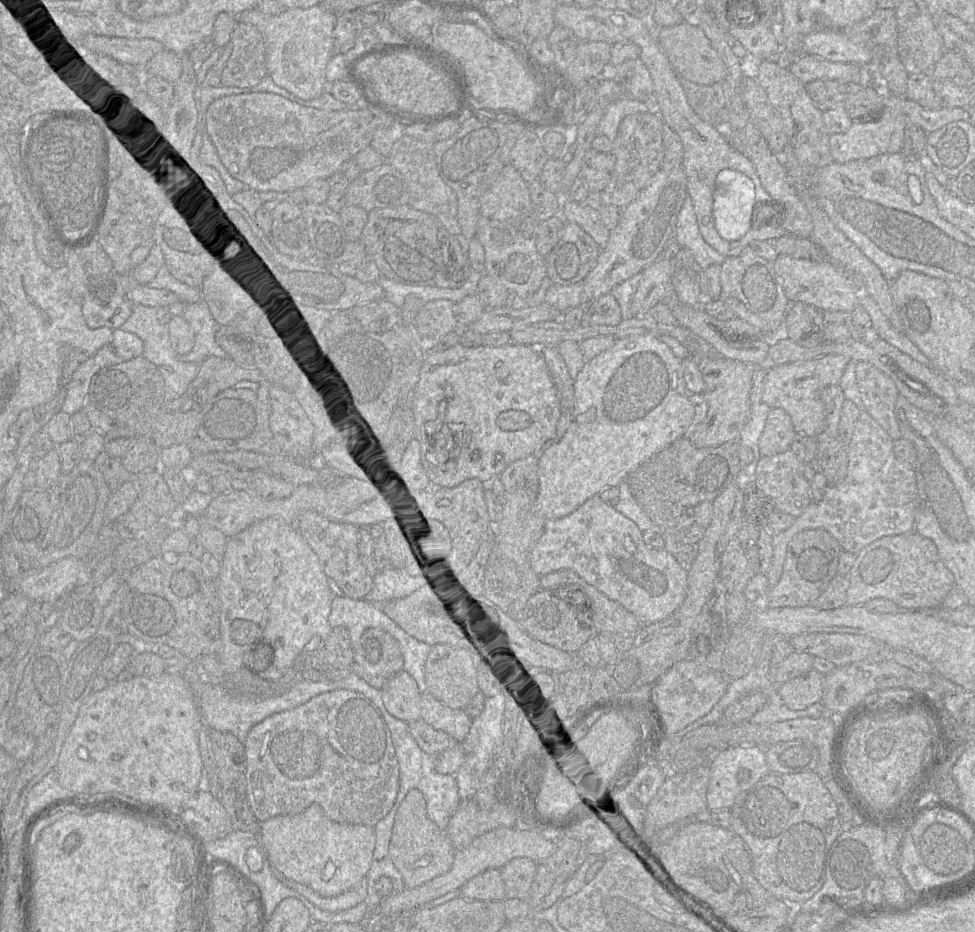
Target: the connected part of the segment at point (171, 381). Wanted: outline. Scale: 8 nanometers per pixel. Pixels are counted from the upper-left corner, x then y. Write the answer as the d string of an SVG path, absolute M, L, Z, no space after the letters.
M133 305L131 316L120 327L122 330L136 334L144 343L142 356L155 364L164 376L166 395L165 402L183 395L190 383L197 377L200 371L200 363L184 362L175 351L170 339L169 324L158 318L158 307Z

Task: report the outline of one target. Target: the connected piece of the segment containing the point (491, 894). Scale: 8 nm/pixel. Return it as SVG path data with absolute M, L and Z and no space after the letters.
M489 869L469 880L461 889L461 896L477 901L504 901L506 888L500 869Z

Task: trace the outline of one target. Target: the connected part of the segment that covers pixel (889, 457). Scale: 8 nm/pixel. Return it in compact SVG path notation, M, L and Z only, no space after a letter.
M866 411L860 412L847 444L849 466L845 481L841 485L829 485L821 501L812 501L788 529L772 534L773 556L766 573L769 588L780 580L789 542L803 530L824 529L839 542L843 551L854 554L878 539L914 530L916 475L914 468L897 459L893 444L894 440Z

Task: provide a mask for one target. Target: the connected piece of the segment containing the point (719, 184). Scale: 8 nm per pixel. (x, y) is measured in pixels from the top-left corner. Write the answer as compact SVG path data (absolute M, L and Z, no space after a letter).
M723 169L717 174L713 193L713 221L723 239L734 241L742 238L757 220L758 208L755 186L750 177L732 169Z

